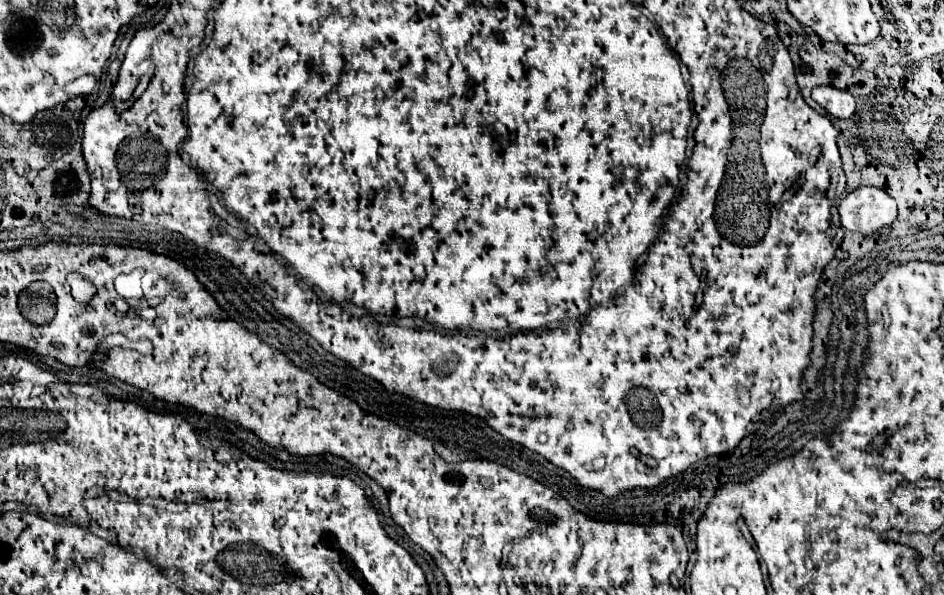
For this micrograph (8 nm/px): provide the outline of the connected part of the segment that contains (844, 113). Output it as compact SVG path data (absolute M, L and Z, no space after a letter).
M816 86L812 90L812 98L830 114L836 118L850 118L856 110L854 96L850 92L844 92L834 86Z

